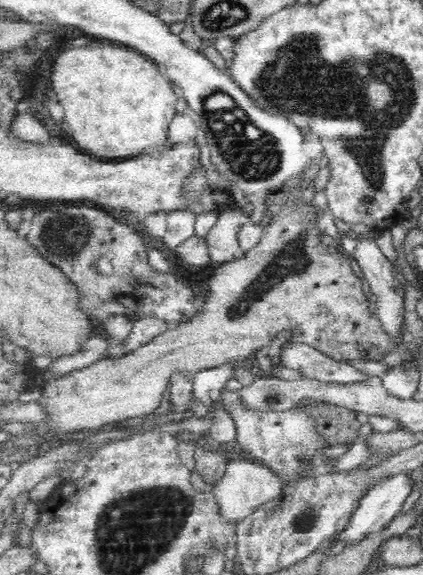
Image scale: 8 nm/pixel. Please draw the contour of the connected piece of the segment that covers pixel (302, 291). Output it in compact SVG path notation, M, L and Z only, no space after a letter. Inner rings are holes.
M303 172L293 180L293 185L284 183L290 195L285 195L284 185L282 205L273 208L273 215L264 228L260 242L252 249L231 263L225 263L211 277L212 296L204 298L206 304L200 312L186 322L181 322L175 329L169 327L165 333L153 338L147 345L117 359L106 359L92 363L80 370L61 376L57 381L44 385L39 402L49 413L47 429L52 440L55 433L72 435L75 431L99 431L103 425L122 425L127 419L143 418L160 407L163 392L170 387L175 374L193 375L223 364L240 362L252 357L257 349L268 348L269 343L285 329L293 329L290 341L311 345L321 353L343 362L343 359L364 359L376 361L387 351L394 350L395 342L381 328L376 314L369 314L369 304L363 294L359 280L344 255L337 249L321 241L323 232L317 226L320 209L312 205L309 192L310 183L303 178Z

